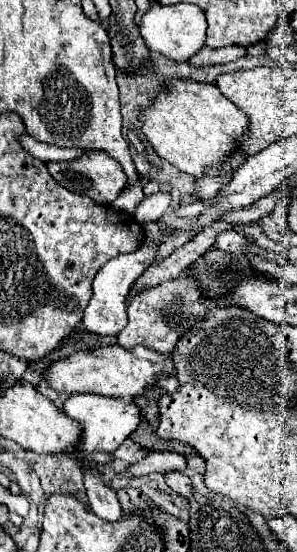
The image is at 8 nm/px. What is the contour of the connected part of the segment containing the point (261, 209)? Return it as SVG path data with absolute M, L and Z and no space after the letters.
M275 190L269 196L257 200L255 204L245 206L245 210L239 210L239 214L231 214L231 218L225 218L225 222L253 222L253 220L259 220L259 218L263 218L263 216L267 216L271 212L277 198L279 198L279 194Z

